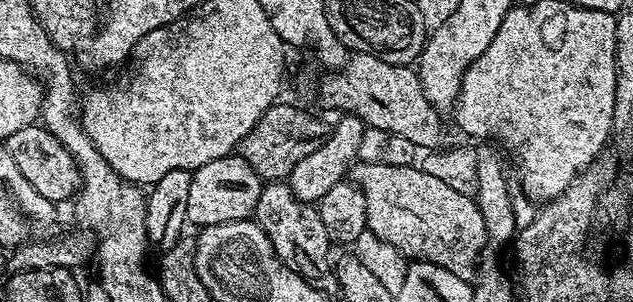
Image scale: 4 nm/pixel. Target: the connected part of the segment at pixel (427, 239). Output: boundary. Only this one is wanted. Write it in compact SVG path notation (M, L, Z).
M356 162L350 169L350 180L360 188L363 197L366 198L367 231L382 238L382 242L394 246L394 250L402 253L409 262L437 264L450 270L450 274L469 282L477 279L476 267L480 264L480 255L484 252L484 244L489 243L489 238L486 222L473 197L458 194L458 190L454 190L454 186L446 186L442 178L434 178L434 174L426 174L423 167L411 164L378 166Z

